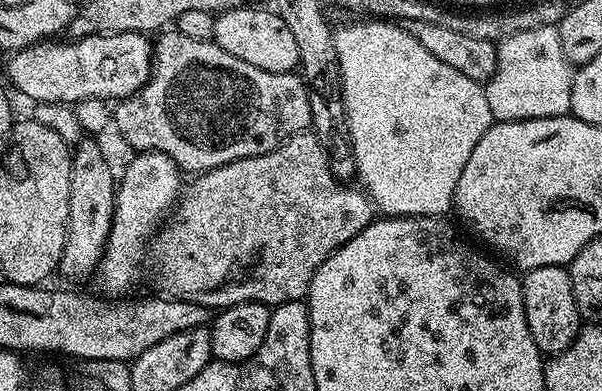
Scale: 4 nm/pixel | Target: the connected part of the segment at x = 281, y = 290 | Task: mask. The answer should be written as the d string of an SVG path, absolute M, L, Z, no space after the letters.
M313 133L294 135L269 153L226 163L192 179L149 244L149 271L155 274L156 292L162 298L184 299L208 309L238 303L278 305L306 300L317 269L377 215L366 190L339 180L329 169L329 157Z

